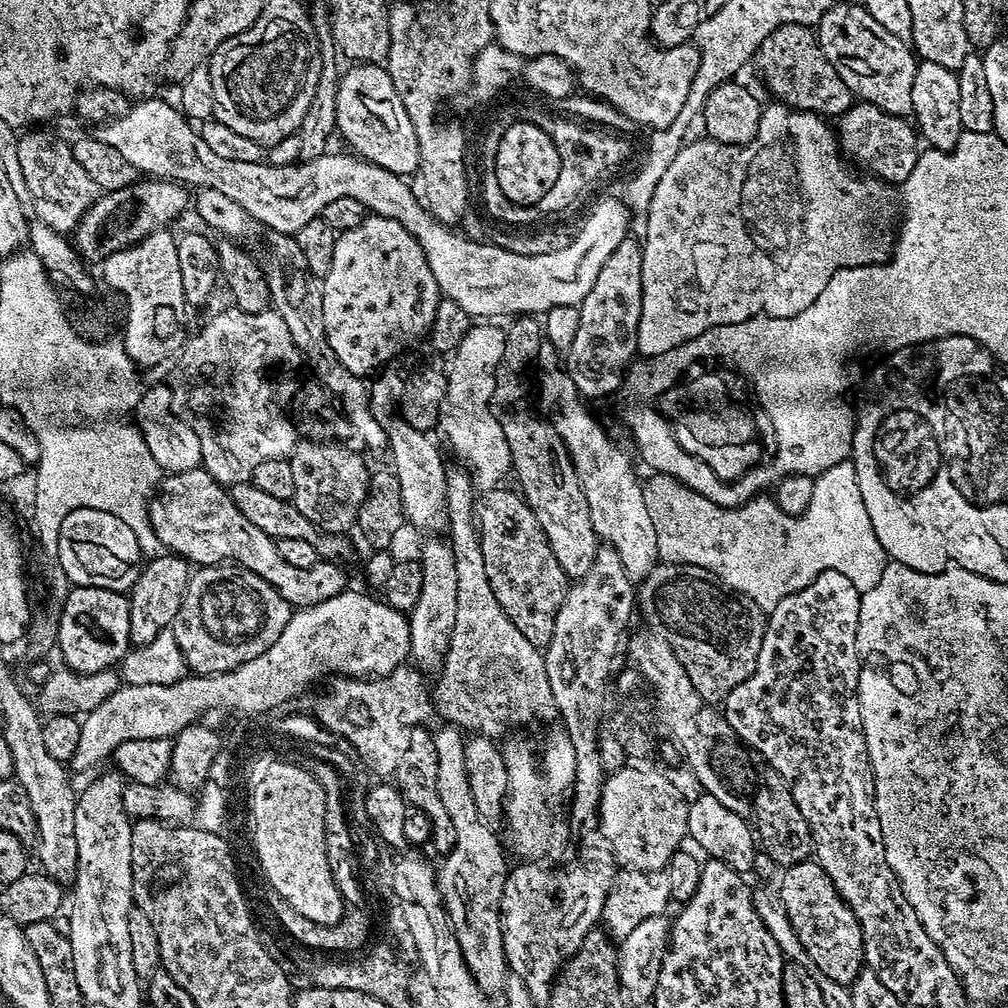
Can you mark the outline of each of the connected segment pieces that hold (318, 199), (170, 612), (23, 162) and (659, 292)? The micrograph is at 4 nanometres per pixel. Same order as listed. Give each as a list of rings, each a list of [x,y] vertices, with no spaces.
[[[144,98],[133,103],[132,109],[125,117],[111,119],[101,123],[95,129],[96,139],[106,142],[106,146],[114,146],[114,150],[122,153],[122,158],[130,162],[137,170],[148,178],[158,180],[174,180],[185,186],[214,187],[219,193],[226,194],[234,202],[238,202],[243,210],[253,216],[256,223],[268,232],[281,232],[291,236],[306,222],[317,219],[324,208],[334,198],[358,198],[369,213],[382,218],[394,218],[394,222],[402,222],[406,230],[422,246],[422,254],[426,254],[426,262],[430,266],[430,274],[434,274],[434,282],[438,282],[440,295],[443,299],[458,302],[462,310],[473,318],[496,318],[492,316],[508,316],[515,318],[525,314],[546,314],[558,306],[579,305],[590,294],[590,286],[594,286],[594,278],[598,278],[598,270],[614,254],[618,242],[629,239],[628,220],[630,213],[623,199],[600,200],[592,208],[592,213],[584,220],[580,233],[573,235],[569,245],[564,250],[550,254],[518,254],[500,247],[495,242],[483,244],[480,240],[471,240],[468,236],[459,236],[449,225],[435,220],[428,211],[425,201],[419,195],[412,193],[407,179],[390,174],[390,170],[382,170],[382,166],[374,166],[369,160],[361,160],[355,154],[348,156],[332,156],[325,154],[313,161],[295,164],[269,164],[267,162],[233,162],[231,158],[221,158],[214,154],[210,146],[200,137],[199,131],[190,123],[175,103],[167,104],[157,98]]]
[[[175,554],[153,556],[141,567],[139,578],[127,593],[128,638],[133,645],[154,642],[154,638],[158,638],[162,630],[171,628],[178,614],[178,606],[182,604],[189,575],[189,561]]]
[[[28,130],[19,137],[18,170],[20,174],[24,174],[30,192],[36,199],[39,219],[56,232],[68,234],[87,214],[92,203],[100,199],[102,193],[94,178],[86,172],[86,166],[78,162],[72,144],[52,132],[40,131],[44,130]]]
[[[772,102],[769,108],[765,107],[761,111],[756,133],[748,144],[720,144],[707,138],[696,140],[693,144],[684,144],[658,182],[657,189],[650,198],[647,219],[642,224],[642,312],[636,331],[636,350],[641,357],[666,354],[666,350],[674,350],[674,346],[678,346],[682,340],[698,338],[698,334],[714,326],[746,322],[746,317],[752,316],[752,313],[779,318],[784,318],[789,313],[797,313],[800,308],[814,302],[814,298],[818,298],[822,290],[826,290],[826,282],[834,278],[839,268],[883,264],[892,255],[892,246],[896,242],[898,231],[897,193],[883,180],[865,178],[853,171],[841,155],[837,133],[833,129],[831,132],[828,124],[827,119],[815,116],[812,112],[797,112],[794,108]]]

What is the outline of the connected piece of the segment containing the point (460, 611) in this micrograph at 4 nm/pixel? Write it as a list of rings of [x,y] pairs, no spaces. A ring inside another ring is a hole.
[[[449,471],[444,478],[444,498],[448,507],[446,536],[458,570],[458,604],[448,649],[438,668],[440,681],[436,684],[436,704],[447,723],[468,734],[497,738],[504,728],[548,720],[551,716],[553,719],[557,710],[541,649],[529,642],[522,630],[506,618],[502,606],[498,606],[498,598],[494,598],[494,590],[490,590],[476,529],[474,480],[464,472]]]

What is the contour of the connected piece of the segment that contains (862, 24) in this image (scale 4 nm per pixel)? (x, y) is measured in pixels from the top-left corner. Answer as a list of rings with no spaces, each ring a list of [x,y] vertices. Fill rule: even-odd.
[[[833,3],[814,28],[822,54],[838,70],[857,101],[873,104],[895,116],[907,117],[912,111],[911,90],[917,57],[907,43],[880,26],[860,5]]]

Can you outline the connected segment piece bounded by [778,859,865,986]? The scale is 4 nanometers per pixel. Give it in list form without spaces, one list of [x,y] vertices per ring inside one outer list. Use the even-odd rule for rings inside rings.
[[[806,859],[783,869],[778,895],[785,904],[790,925],[798,936],[806,954],[814,960],[818,970],[834,983],[851,985],[856,975],[865,967],[862,930],[848,908],[847,902],[834,890],[822,866]]]

